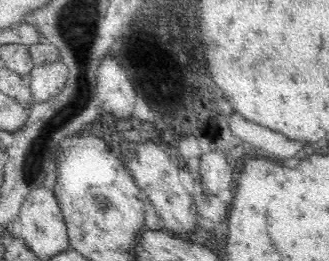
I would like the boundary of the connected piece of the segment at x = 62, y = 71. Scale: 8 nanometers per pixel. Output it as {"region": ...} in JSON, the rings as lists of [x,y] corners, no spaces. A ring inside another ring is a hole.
{"region":[[[61,61],[33,66],[26,74],[29,91],[34,99],[53,97],[66,83],[67,66]]]}

